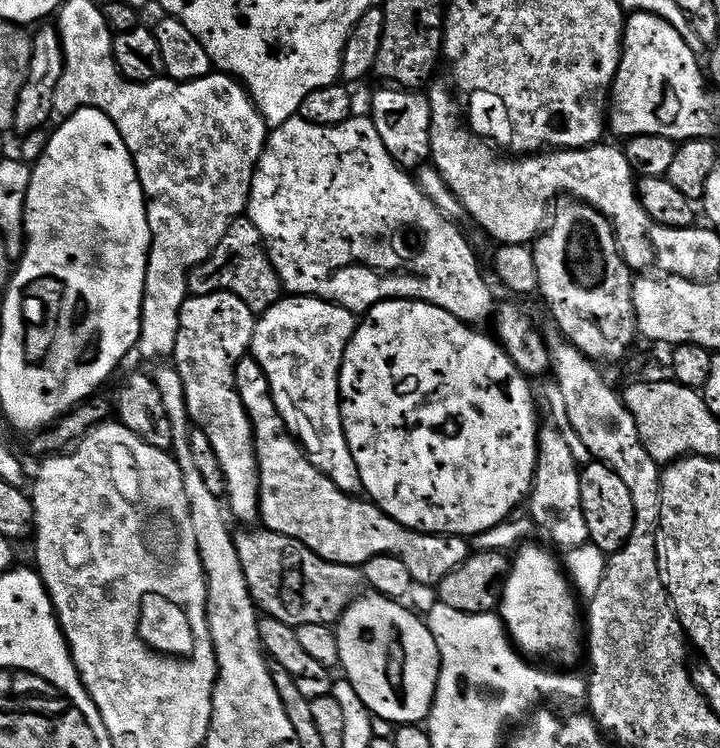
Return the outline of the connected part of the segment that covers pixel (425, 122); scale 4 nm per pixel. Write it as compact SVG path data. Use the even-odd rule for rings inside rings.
M384 86L381 92L376 92L372 96L370 119L378 130L378 138L382 138L382 146L386 146L386 150L392 155L394 162L401 168L419 170L431 161L432 107L423 91Z

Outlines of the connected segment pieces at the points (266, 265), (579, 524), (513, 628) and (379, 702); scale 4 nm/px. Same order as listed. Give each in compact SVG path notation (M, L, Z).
M237 218L228 225L228 233L212 251L212 257L188 274L188 290L193 296L211 292L232 292L257 314L270 310L282 299L282 285L260 238L260 231L247 218Z
M541 427L538 450L540 453L536 459L536 473L528 504L532 522L562 546L561 549L567 550L589 543L589 527L586 526L580 493L581 461L576 461L567 438L556 428Z
M525 542L515 549L514 555L510 560L510 567L508 570L508 577L504 583L504 589L500 595L500 603L498 605L498 615L501 620L504 622L504 629L508 632L508 638L516 645L517 649L525 657L536 658L532 656L564 656L564 660L568 664L572 664L576 659L581 659L582 656L582 608L576 605L576 600L578 601L577 593L574 591L573 585L570 583L569 577L566 575L561 561L556 560L556 556L548 548L543 548L540 544L532 544L533 542Z
M369 591L352 601L334 628L338 638L339 667L344 668L343 675L354 686L354 690L358 690L358 698L362 698L373 717L377 721L385 720L391 726L423 725L432 713L436 683L440 677L440 651L438 642L434 642L434 634L430 634L427 623L421 617L419 620L404 606L399 600Z

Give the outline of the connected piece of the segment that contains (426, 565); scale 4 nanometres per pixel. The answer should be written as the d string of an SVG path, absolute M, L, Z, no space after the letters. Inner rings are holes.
M251 354L238 362L236 389L252 423L260 471L260 520L269 532L286 534L286 538L302 542L302 546L318 554L318 558L335 564L363 566L375 556L393 556L410 570L410 578L416 586L439 586L450 570L458 570L458 566L466 562L470 544L465 537L415 532L390 518L367 499L343 492L330 482L325 472L315 468L307 452L300 447L300 441L285 426L282 414L278 414L270 382Z

